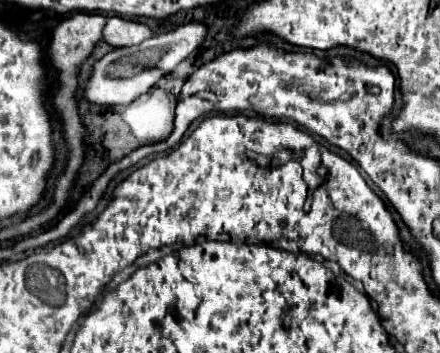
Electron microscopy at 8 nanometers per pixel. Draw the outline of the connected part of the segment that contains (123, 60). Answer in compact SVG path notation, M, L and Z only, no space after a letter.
M190 22L190 24L178 26L172 32L152 36L138 46L116 48L116 50L108 52L106 56L102 56L100 60L94 62L88 82L80 88L80 98L84 98L90 104L98 104L98 106L130 104L140 94L146 94L160 78L164 78L168 72L172 72L188 54L198 50L206 36L206 30L208 28L204 24Z

